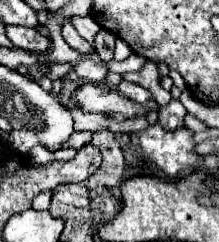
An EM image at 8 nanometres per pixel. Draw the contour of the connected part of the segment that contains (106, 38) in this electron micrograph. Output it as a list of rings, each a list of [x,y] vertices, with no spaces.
[[[101,30],[95,36],[95,52],[107,62],[113,58],[113,44],[115,44],[115,34],[111,34],[109,30]]]

